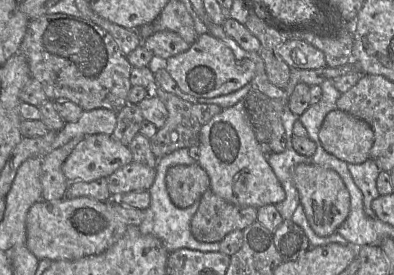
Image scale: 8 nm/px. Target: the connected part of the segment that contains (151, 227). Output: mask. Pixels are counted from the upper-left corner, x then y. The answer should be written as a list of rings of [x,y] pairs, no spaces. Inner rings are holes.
[[[189,148],[178,149],[158,161],[155,166],[156,177],[154,183],[149,189],[150,205],[145,210],[145,218],[138,226],[142,234],[152,235],[158,238],[169,253],[187,248],[203,252],[218,252],[220,251],[220,242],[204,243],[197,241],[191,232],[191,220],[196,213],[200,200],[196,201],[192,206],[184,209],[176,207],[170,199],[166,188],[166,173],[169,168],[176,165],[191,165],[196,161],[190,157]]]

